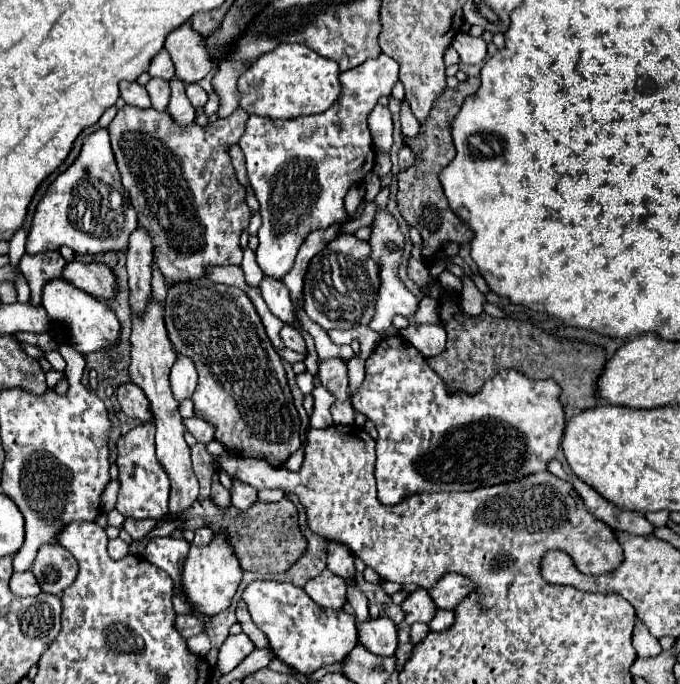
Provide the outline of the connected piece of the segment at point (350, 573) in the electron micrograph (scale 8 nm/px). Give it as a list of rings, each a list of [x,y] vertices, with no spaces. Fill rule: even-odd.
[[[329,541],[329,547],[327,547],[327,567],[339,575],[341,579],[355,579],[355,565],[353,565],[353,555],[347,547],[339,545],[339,543],[333,543]]]

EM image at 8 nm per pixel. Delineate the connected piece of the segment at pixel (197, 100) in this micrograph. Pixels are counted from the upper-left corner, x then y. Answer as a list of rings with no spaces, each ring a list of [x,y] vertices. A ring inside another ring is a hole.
[[[189,83],[185,87],[185,91],[187,91],[187,97],[189,97],[193,107],[203,107],[207,103],[207,93],[197,83]]]

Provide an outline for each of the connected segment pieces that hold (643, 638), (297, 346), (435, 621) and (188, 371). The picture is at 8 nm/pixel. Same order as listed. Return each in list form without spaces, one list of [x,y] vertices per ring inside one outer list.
[[[639,619],[635,623],[635,631],[633,631],[633,647],[639,657],[651,657],[651,655],[661,653],[659,641],[647,631],[647,627],[643,627],[643,623]]]
[[[283,325],[281,331],[279,331],[281,339],[283,339],[283,345],[297,351],[297,353],[305,353],[305,341],[301,337],[301,333],[295,329],[295,327],[289,327],[289,325]]]
[[[437,609],[437,613],[435,613],[435,617],[431,619],[431,623],[429,623],[429,629],[431,631],[443,631],[443,629],[447,629],[447,627],[451,627],[453,625],[453,619],[455,615],[453,615],[453,611],[449,609]]]
[[[177,353],[177,361],[171,369],[171,389],[177,401],[183,401],[193,395],[197,387],[197,371],[191,359]]]

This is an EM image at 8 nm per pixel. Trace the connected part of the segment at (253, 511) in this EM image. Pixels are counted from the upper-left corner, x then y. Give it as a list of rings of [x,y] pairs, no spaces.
[[[287,497],[277,503],[257,501],[247,511],[239,511],[235,507],[221,509],[213,505],[211,499],[195,501],[193,507],[179,515],[179,519],[183,519],[183,529],[195,531],[199,527],[209,527],[213,533],[225,531],[243,571],[285,573],[287,567],[291,567],[307,549],[307,539],[299,529],[297,507]]]

